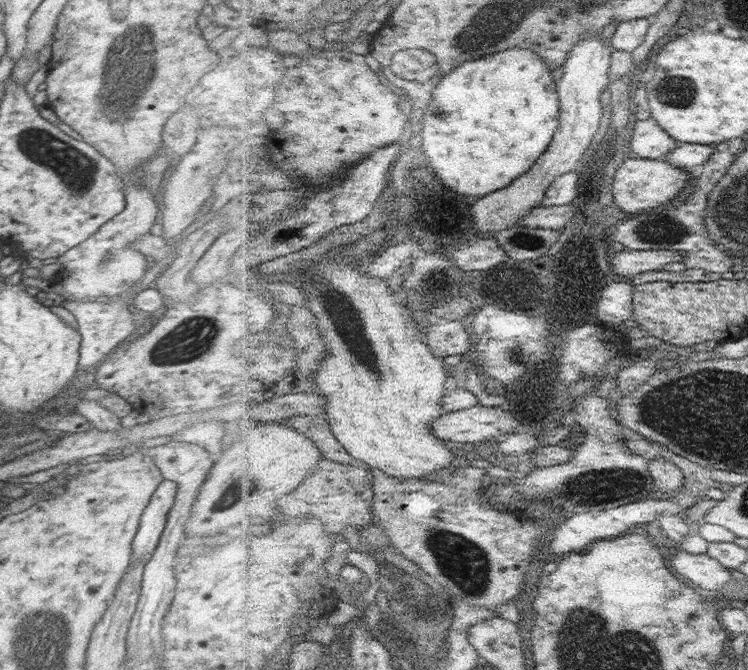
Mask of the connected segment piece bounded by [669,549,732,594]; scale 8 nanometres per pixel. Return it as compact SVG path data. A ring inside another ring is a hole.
M681 549L670 552L670 567L684 580L714 593L722 591L732 579L731 571L707 553L694 555Z

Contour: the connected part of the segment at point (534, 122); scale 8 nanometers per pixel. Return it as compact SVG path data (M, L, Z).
M510 48L484 60L468 61L444 77L425 111L425 129L419 141L444 184L473 201L479 200L532 171L554 142L561 112L558 81L554 80L548 61L536 50Z

